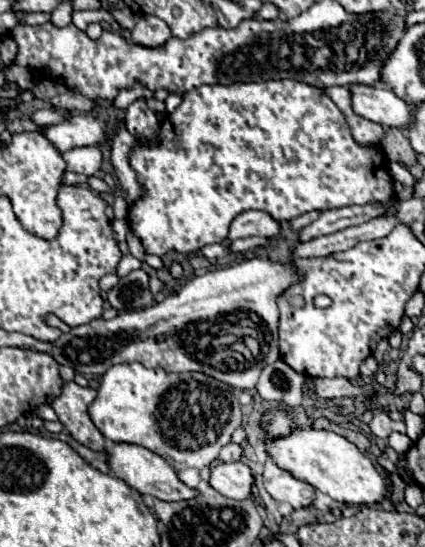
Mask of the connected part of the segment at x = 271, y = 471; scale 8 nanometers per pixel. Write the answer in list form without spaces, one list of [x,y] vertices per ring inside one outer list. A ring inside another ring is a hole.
[[[274,459],[264,465],[264,487],[276,501],[286,501],[292,507],[306,507],[314,501],[314,487],[296,479],[292,473],[280,469]]]

